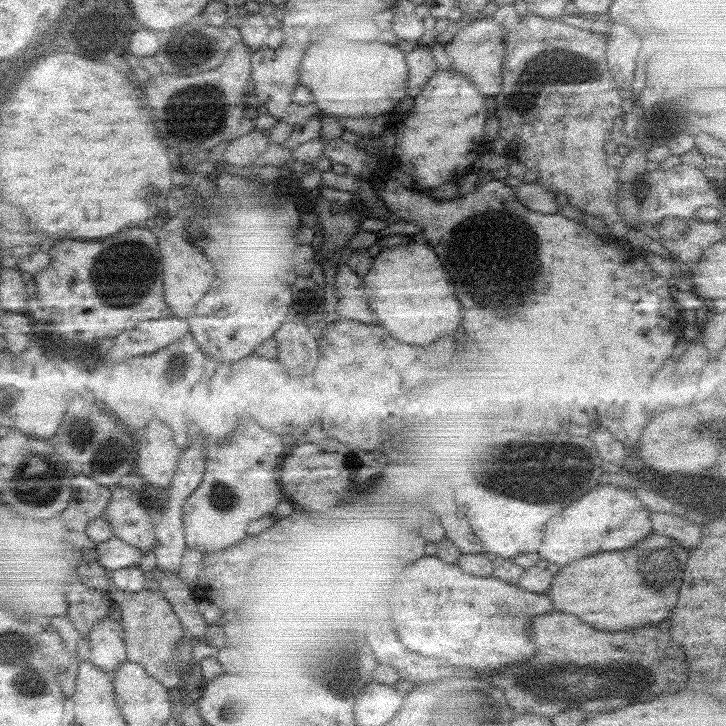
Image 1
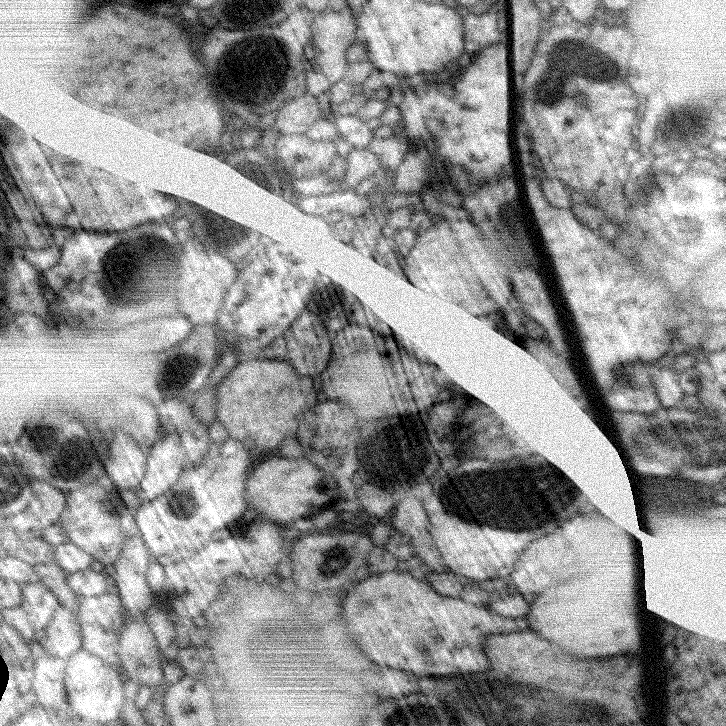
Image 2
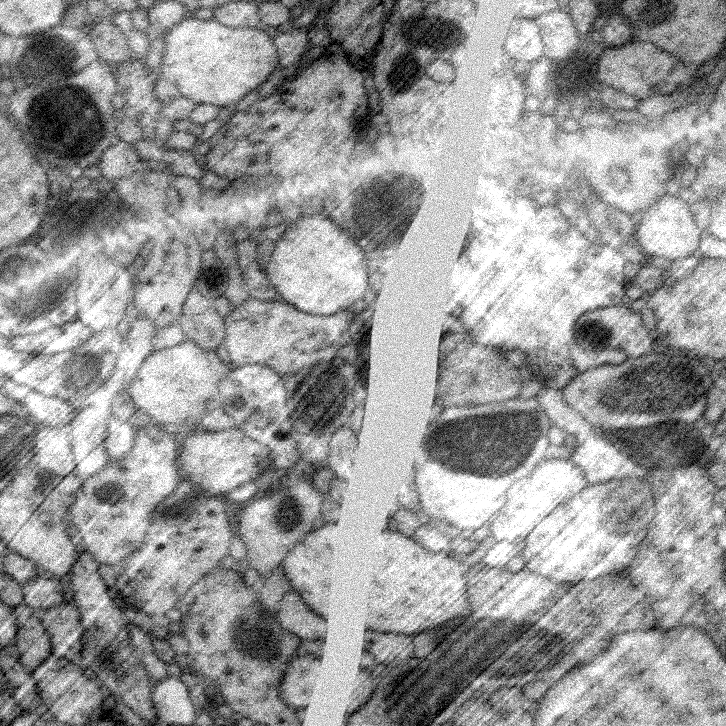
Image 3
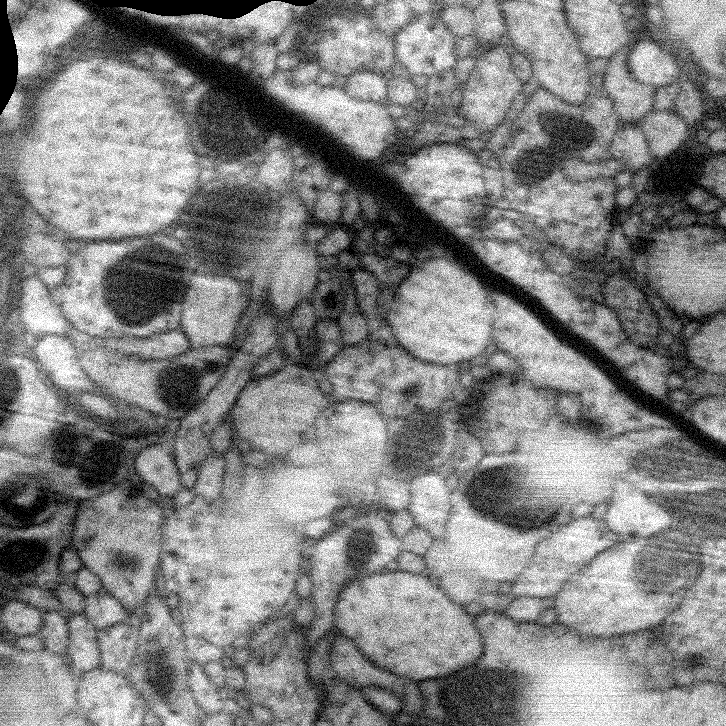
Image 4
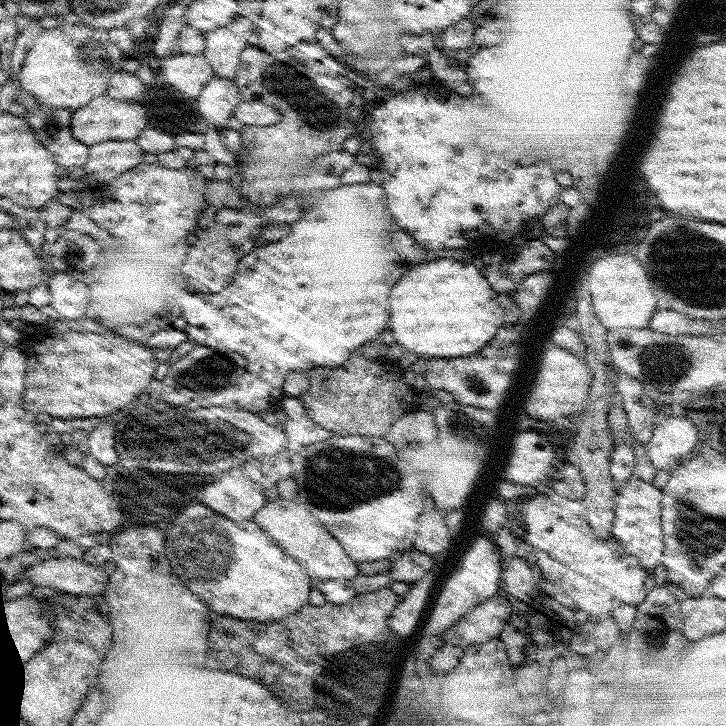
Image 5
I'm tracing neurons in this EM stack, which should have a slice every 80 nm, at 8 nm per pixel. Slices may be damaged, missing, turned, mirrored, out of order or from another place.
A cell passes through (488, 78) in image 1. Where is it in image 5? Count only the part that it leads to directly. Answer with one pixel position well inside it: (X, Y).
(359, 30)

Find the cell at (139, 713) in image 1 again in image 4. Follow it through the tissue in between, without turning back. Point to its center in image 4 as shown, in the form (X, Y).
(107, 700)

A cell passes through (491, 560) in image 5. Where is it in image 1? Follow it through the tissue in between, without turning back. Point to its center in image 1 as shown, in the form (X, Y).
(475, 623)

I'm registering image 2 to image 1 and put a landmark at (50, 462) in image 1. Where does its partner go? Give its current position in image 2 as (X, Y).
(14, 467)

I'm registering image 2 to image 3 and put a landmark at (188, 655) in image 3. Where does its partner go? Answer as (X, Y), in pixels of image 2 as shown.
(214, 665)

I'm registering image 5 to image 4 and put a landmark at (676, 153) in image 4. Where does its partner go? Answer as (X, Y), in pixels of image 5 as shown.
(173, 93)

